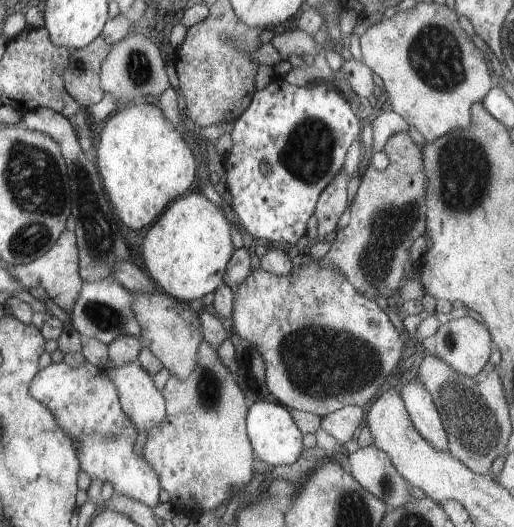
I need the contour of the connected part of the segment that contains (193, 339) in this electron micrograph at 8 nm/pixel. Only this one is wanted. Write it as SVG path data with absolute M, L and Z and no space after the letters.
M164 292L150 294L135 294L131 309L141 334L138 335L142 346L151 350L170 375L185 379L195 367L196 351L203 334L200 328L199 312L193 312L186 301L178 301Z

